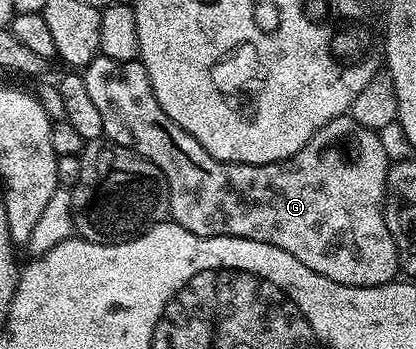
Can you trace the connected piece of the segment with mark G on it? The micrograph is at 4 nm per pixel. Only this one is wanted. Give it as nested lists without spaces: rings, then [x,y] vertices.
[[[98,54],[95,60],[90,63],[82,72],[85,81],[85,89],[89,89],[89,98],[93,105],[97,105],[97,110],[101,112],[101,125],[103,134],[110,142],[127,147],[131,151],[136,151],[141,157],[145,157],[157,169],[161,169],[167,178],[169,193],[171,194],[171,213],[170,218],[174,222],[180,223],[189,233],[200,235],[201,237],[217,237],[218,235],[228,235],[238,239],[252,239],[273,245],[277,249],[285,249],[285,253],[293,253],[301,265],[309,265],[313,273],[321,273],[321,277],[329,277],[329,281],[337,281],[341,285],[350,287],[380,287],[392,282],[400,274],[399,254],[395,248],[393,237],[387,228],[387,216],[385,214],[385,200],[389,194],[387,177],[389,174],[389,162],[387,163],[387,151],[383,148],[383,143],[376,132],[368,127],[363,127],[356,119],[351,118],[350,114],[338,115],[335,119],[330,119],[320,131],[310,139],[307,144],[293,157],[282,159],[276,163],[266,163],[265,165],[253,165],[252,163],[222,163],[217,157],[210,153],[199,144],[189,133],[185,133],[176,125],[173,120],[161,109],[157,97],[153,93],[153,85],[149,81],[149,73],[144,69],[139,59],[133,61],[113,61],[109,57]]]

